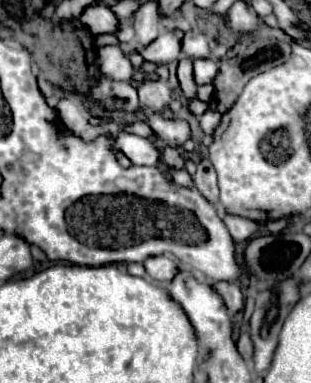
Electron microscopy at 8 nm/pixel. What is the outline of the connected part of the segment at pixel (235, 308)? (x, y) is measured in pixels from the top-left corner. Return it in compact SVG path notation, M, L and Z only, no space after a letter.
M212 282L212 288L216 294L222 296L224 306L228 308L230 314L236 314L244 306L244 298L240 292L240 286L236 282Z

